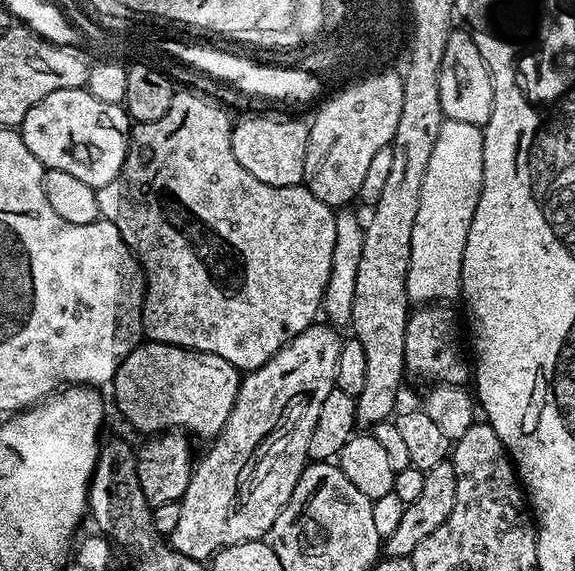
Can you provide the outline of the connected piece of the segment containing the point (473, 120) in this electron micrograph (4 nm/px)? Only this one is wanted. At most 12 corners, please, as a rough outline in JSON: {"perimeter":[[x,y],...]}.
{"perimeter":[[453,29],[438,96],[447,120],[483,127],[494,88],[471,33]]}

